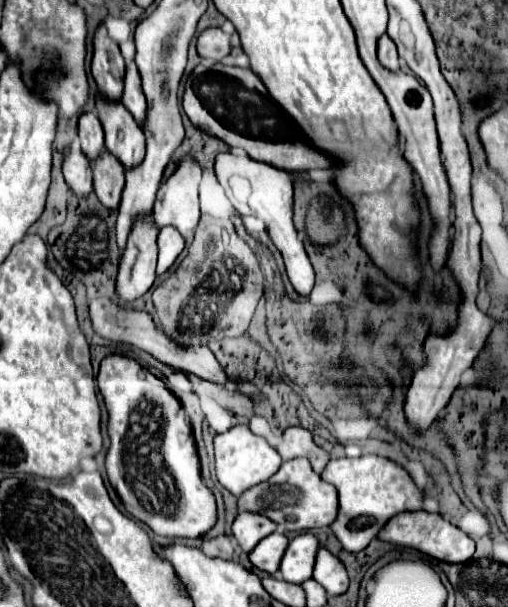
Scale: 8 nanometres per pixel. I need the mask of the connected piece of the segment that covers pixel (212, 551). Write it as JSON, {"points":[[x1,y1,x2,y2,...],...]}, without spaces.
{"points":[[219,536,219,538,207,538,201,546,201,550,209,558,223,558,223,560,233,560,233,542,229,536]]}

